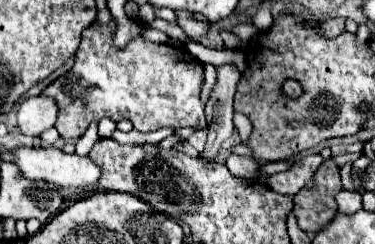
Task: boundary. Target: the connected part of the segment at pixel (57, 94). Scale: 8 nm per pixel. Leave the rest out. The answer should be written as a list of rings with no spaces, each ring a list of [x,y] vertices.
[[[97,21],[83,31],[81,45],[75,55],[75,65],[71,71],[59,79],[55,79],[51,85],[43,89],[43,95],[51,97],[57,107],[57,123],[55,129],[63,139],[75,139],[81,137],[91,121],[99,121],[103,117],[113,119],[115,123],[121,119],[129,119],[137,131],[157,131],[161,127],[205,127],[205,113],[203,113],[203,103],[199,99],[201,83],[203,83],[203,65],[197,59],[191,59],[187,51],[175,49],[171,45],[159,45],[145,41],[141,37],[133,39],[125,49],[115,49],[111,45],[115,33],[115,21],[109,25],[99,25]]]

